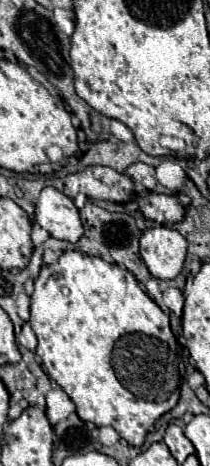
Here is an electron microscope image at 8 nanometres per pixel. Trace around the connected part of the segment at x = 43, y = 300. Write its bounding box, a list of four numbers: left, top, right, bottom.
[29,252,181,448]

